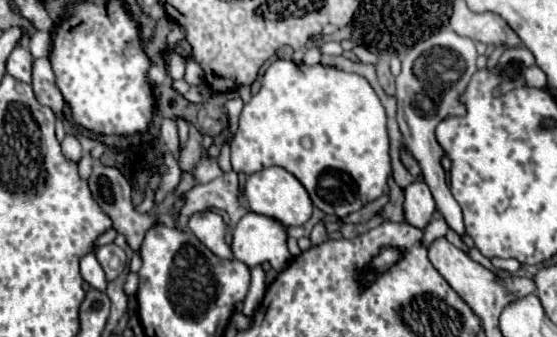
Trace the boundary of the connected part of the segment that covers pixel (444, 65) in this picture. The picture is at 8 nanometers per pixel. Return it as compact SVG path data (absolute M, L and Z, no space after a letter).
M451 29L439 31L431 35L425 41L419 41L415 47L411 47L401 61L401 73L397 75L397 121L399 129L403 133L403 141L421 165L425 183L429 185L433 199L437 203L439 213L443 215L448 226L461 237L466 229L463 222L462 209L459 209L457 201L447 187L445 171L441 167L441 157L445 155L435 139L435 127L441 119L447 115L463 115L465 107L459 103L461 91L467 87L471 75L477 71L475 67L477 49L475 41L465 39L457 35Z

